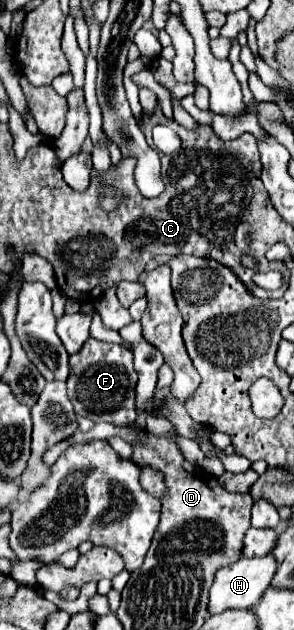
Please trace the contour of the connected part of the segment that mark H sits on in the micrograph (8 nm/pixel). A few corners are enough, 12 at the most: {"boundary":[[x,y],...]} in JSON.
{"boundary":[[271,555],[217,571],[209,613],[249,609],[275,575]]}

